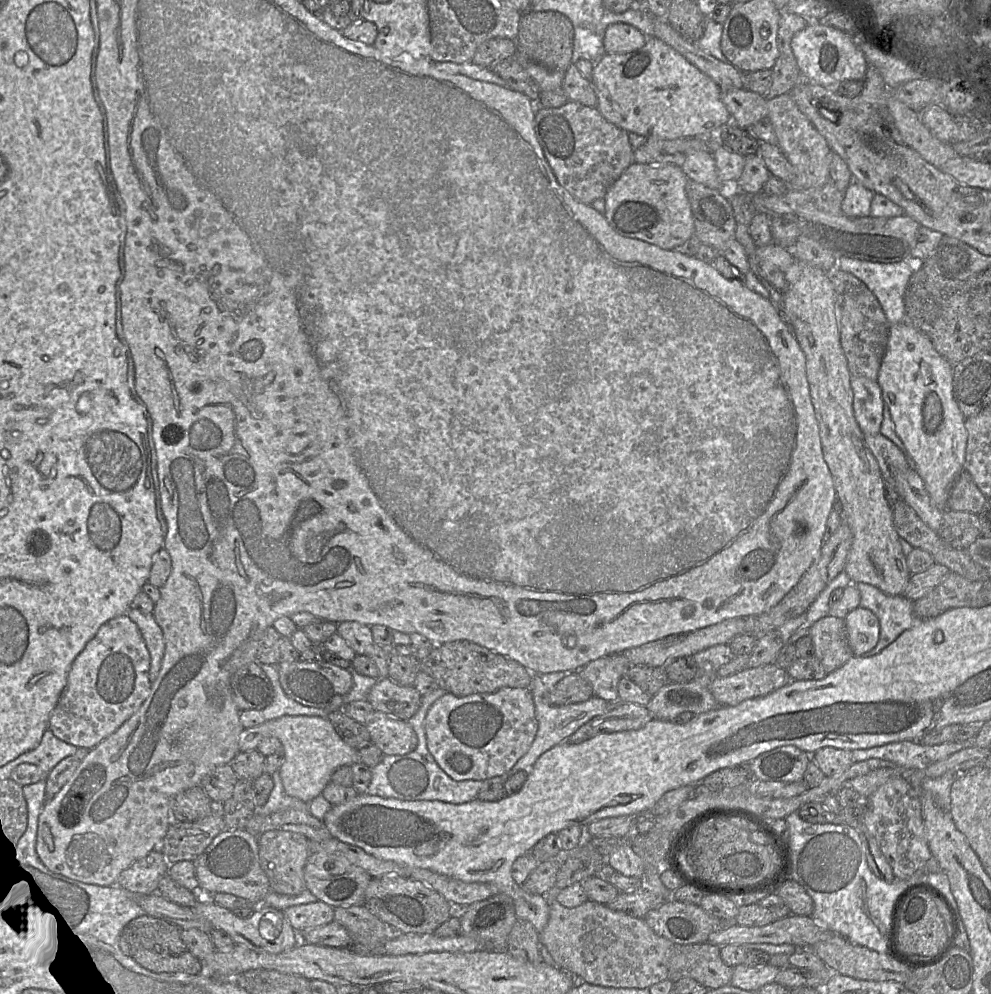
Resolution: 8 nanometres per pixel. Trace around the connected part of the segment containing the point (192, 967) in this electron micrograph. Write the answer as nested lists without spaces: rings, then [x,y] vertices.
[[[148,914],[128,923],[123,934],[129,937],[131,957],[142,967],[155,973],[183,972],[191,975],[204,974],[205,967],[187,948],[181,937],[181,929],[165,920]]]

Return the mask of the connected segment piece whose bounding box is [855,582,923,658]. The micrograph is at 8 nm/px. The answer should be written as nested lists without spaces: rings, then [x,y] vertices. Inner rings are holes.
[[[859,582],[855,585],[861,594],[859,606],[871,610],[880,622],[880,637],[877,645],[859,657],[866,658],[878,654],[904,631],[923,621],[914,613],[914,601],[905,596],[888,595],[865,582]]]

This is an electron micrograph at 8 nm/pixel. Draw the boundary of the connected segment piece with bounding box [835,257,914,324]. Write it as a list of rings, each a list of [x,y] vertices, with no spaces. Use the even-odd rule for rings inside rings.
[[[839,257],[835,258],[835,269],[861,280],[878,299],[890,324],[905,321],[904,293],[914,273],[906,260],[878,263]]]

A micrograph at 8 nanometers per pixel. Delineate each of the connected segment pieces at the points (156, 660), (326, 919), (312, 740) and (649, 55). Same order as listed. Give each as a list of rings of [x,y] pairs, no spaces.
[[[128,609],[126,615],[138,626],[150,654],[149,679],[157,678],[165,651],[162,629],[156,623],[152,614],[143,614],[137,610]]]
[[[321,901],[287,907],[283,914],[296,932],[334,921],[334,908]]]
[[[285,715],[243,729],[239,737],[240,752],[257,750],[259,743],[268,737],[278,738],[284,749],[284,761],[279,773],[285,792],[304,803],[321,795],[338,768],[359,763],[357,749],[344,742],[327,718]]]
[[[648,37],[645,45],[633,52],[626,54],[605,54],[595,63],[590,81],[597,96],[597,109],[602,116],[617,127],[626,130],[628,133],[636,133],[645,137],[657,137],[666,140],[679,138],[709,138],[714,137],[724,126],[730,124],[731,113],[728,111],[722,100],[722,90],[706,74],[691,64],[684,56],[656,37]]]

